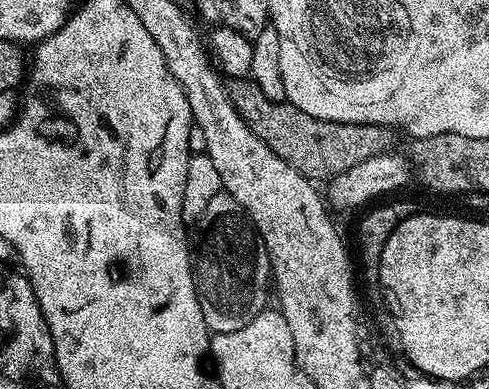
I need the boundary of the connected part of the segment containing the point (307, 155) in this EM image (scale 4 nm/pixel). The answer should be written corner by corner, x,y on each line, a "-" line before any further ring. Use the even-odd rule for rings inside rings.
234,78
228,83
227,89
231,104
235,104
235,112
243,116
247,128
251,128
251,132
255,132
255,136
259,136
259,140
263,140
263,144
267,144
267,148
279,156
279,160
287,160
287,164
291,164
291,168
299,171
304,178
331,180
363,164
368,158
386,153
392,147
389,146
395,137
392,129
307,116
307,112
290,106
288,101
271,100
263,88
259,88
259,84
249,78

